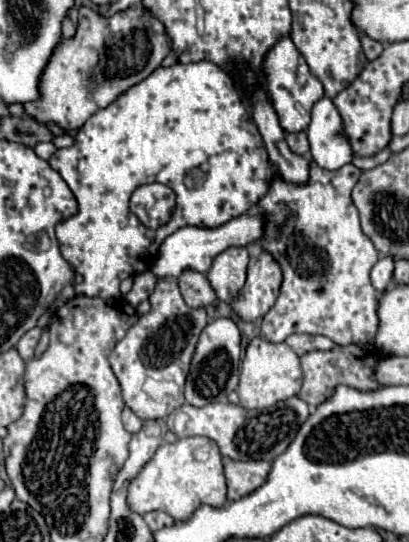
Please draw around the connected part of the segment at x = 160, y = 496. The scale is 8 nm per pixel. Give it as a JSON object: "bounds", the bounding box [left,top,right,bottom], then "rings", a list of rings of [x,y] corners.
{"bounds":[128,436,228,520],"rings":[[[194,436],[176,440],[174,444],[162,444],[156,450],[154,458],[142,468],[140,476],[134,482],[130,482],[128,502],[130,508],[138,514],[162,510],[174,520],[188,520],[194,514],[194,510],[202,504],[214,508],[228,504],[226,492],[228,488],[218,444],[210,438]]]}

